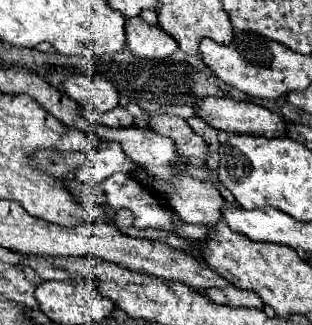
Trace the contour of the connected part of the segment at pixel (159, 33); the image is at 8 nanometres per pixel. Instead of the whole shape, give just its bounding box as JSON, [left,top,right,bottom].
[126,17,178,59]

